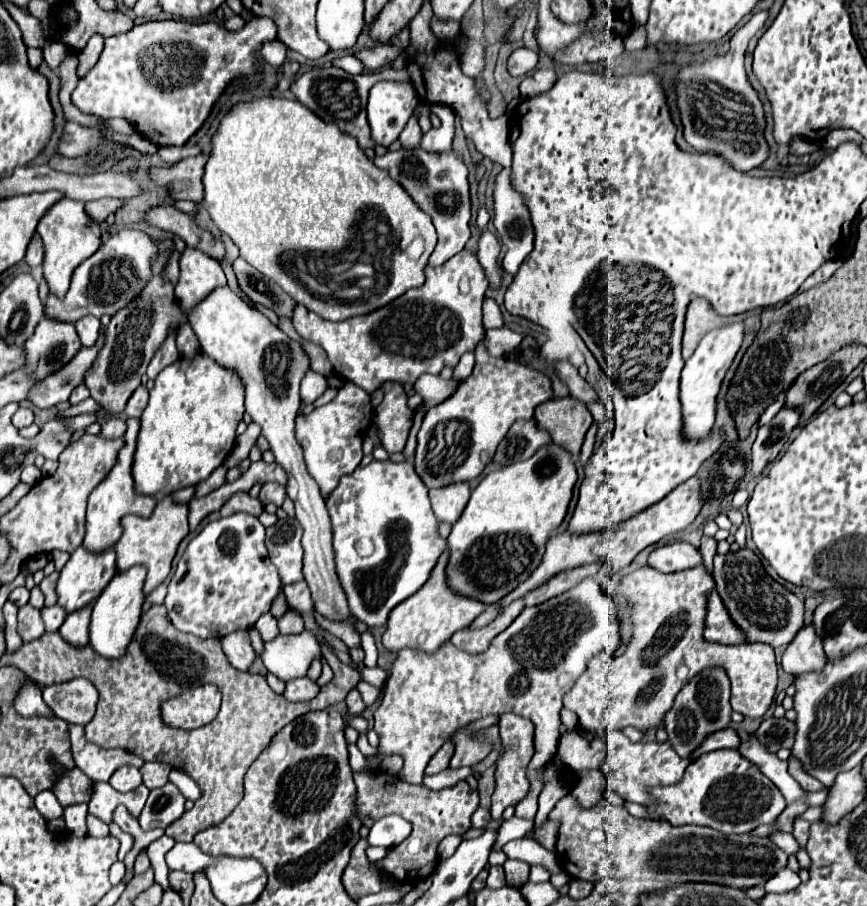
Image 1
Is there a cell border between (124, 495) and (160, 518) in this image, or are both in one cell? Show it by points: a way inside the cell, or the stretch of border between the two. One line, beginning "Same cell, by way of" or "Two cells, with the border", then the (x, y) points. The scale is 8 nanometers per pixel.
Two cells, with the border (113, 548), (122, 535), (121, 519), (127, 515), (147, 518), (157, 506), (157, 501)

